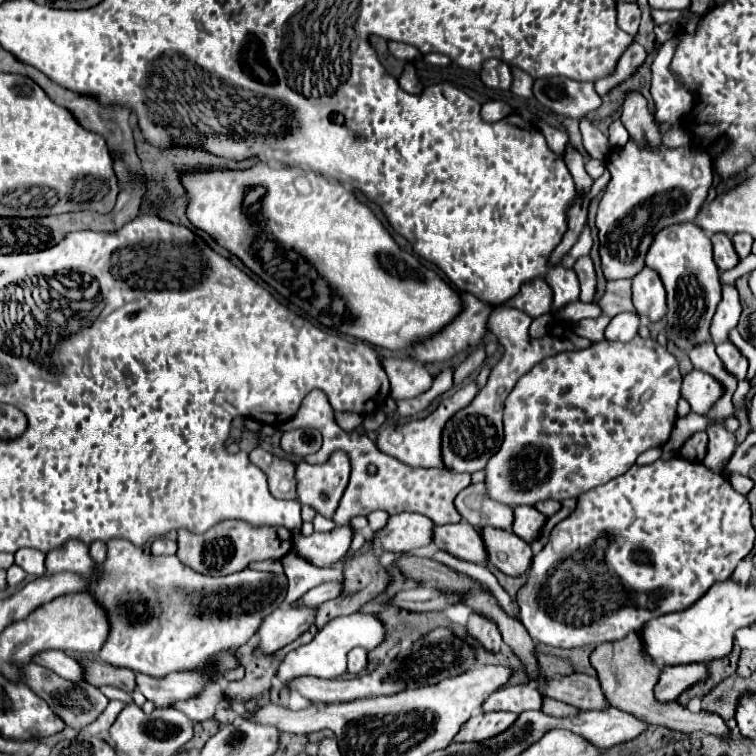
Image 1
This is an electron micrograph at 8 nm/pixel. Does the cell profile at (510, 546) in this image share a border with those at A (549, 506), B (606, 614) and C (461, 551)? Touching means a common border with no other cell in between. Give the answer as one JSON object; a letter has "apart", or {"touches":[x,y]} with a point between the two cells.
{"A":"apart","B":{"touches":[530,561]},"C":{"touches":[483,543]}}

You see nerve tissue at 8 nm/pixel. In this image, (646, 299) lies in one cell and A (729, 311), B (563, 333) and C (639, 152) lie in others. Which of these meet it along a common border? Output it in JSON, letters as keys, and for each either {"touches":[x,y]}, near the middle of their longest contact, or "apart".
{"A":"apart","B":"apart","C":{"touches":[638,273]}}

